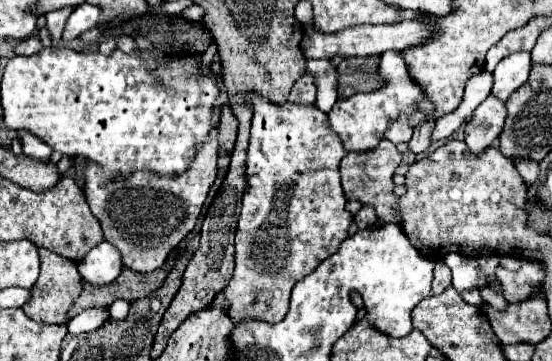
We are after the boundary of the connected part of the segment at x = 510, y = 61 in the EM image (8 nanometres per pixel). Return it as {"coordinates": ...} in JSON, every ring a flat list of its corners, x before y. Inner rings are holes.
{"coordinates":[[521,51,505,57,493,71,495,85,493,85,493,95,501,101,507,101,513,91,517,91,529,77,531,71,531,55]]}

